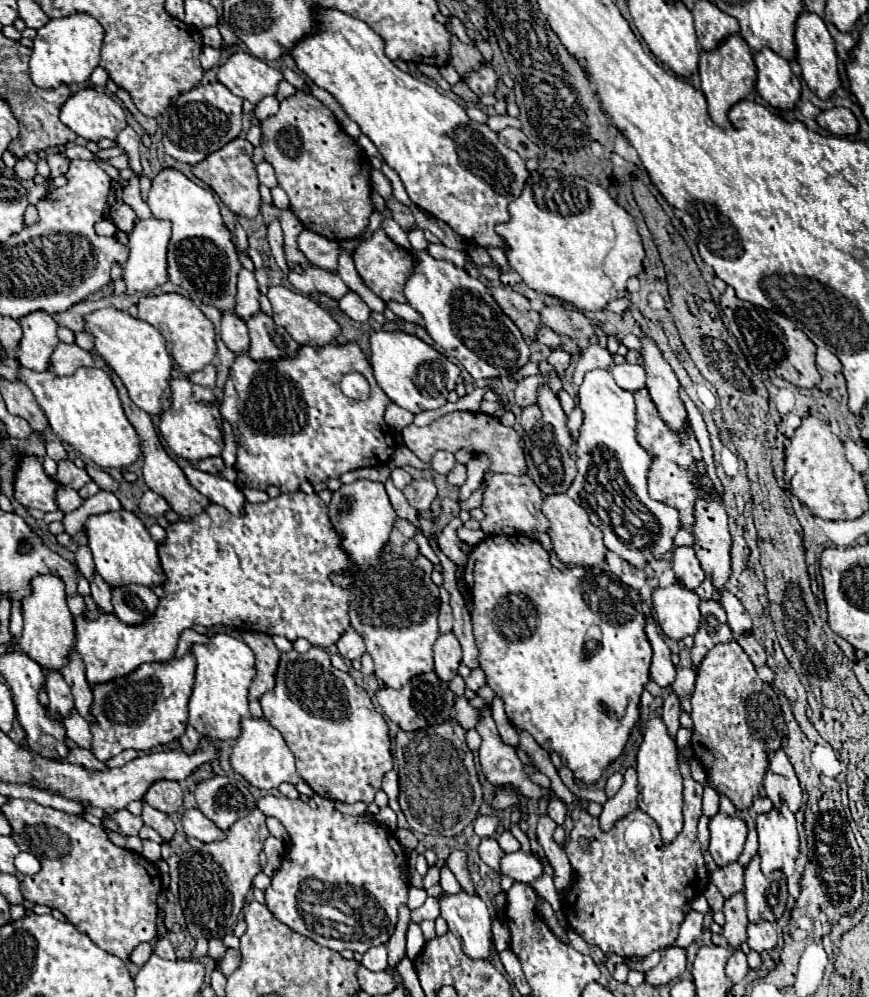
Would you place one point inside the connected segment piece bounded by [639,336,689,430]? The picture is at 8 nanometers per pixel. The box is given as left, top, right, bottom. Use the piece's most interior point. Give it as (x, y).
(662, 383)

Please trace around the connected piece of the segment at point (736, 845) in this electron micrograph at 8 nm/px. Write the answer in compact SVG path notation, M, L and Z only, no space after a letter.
M717 812L709 822L709 832L709 852L717 866L725 866L741 856L747 840L747 824L743 818Z

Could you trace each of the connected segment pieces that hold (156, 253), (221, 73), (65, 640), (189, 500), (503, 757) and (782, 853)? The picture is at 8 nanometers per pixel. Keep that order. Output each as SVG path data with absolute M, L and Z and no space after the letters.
M149 218L149 220L139 220L129 234L129 248L131 256L127 258L127 264L123 268L123 278L127 282L127 294L135 292L149 292L169 280L167 274L167 246L171 238L171 222L169 220L159 220L159 218Z
M237 52L231 54L225 64L217 68L217 82L225 84L235 96L259 104L265 96L277 94L277 86L283 80L283 74L263 60Z
M39 574L31 578L31 594L23 598L23 636L21 636L21 650L37 660L43 668L59 670L67 662L67 654L75 644L75 624L73 616L67 608L67 594L65 584L59 576L53 574Z
M109 370L109 374L111 374L111 378L113 378L113 382L115 382L117 390L119 390L119 396L121 396L121 402L123 402L123 410L125 410L129 422L133 424L133 428L137 430L137 434L139 434L139 438L141 438L141 452L143 452L143 458L145 458L145 460L143 460L143 478L145 478L145 484L147 484L153 492L161 494L161 496L169 502L169 506L171 506L179 516L197 516L199 512L203 512L203 508L209 504L209 500L207 500L201 492L197 492L197 490L187 482L183 470L181 470L181 468L177 466L177 462L165 452L165 448L161 446L159 436L157 436L155 428L153 428L153 422L151 422L149 414L143 412L141 408L137 408L137 406L131 402L131 398L127 396L127 390L123 388L121 380L119 380L111 370Z
M481 710L481 722L477 724L477 732L483 738L483 744L479 748L479 762L485 778L493 786L509 786L519 790L527 798L539 800L541 796L549 798L549 790L537 786L527 776L523 762L517 758L517 752L513 746L507 746L495 726L495 720L491 718L491 710Z
M781 800L779 808L771 808L771 812L757 816L757 832L761 870L765 874L781 870L787 856L797 858L799 836L795 826L795 814L787 808L785 800Z

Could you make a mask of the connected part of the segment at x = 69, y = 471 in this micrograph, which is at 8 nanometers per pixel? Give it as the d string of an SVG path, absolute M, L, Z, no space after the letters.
M61 460L61 464L57 466L57 476L55 480L61 484L61 486L69 486L73 490L81 490L91 478L85 470L77 468L71 460Z

